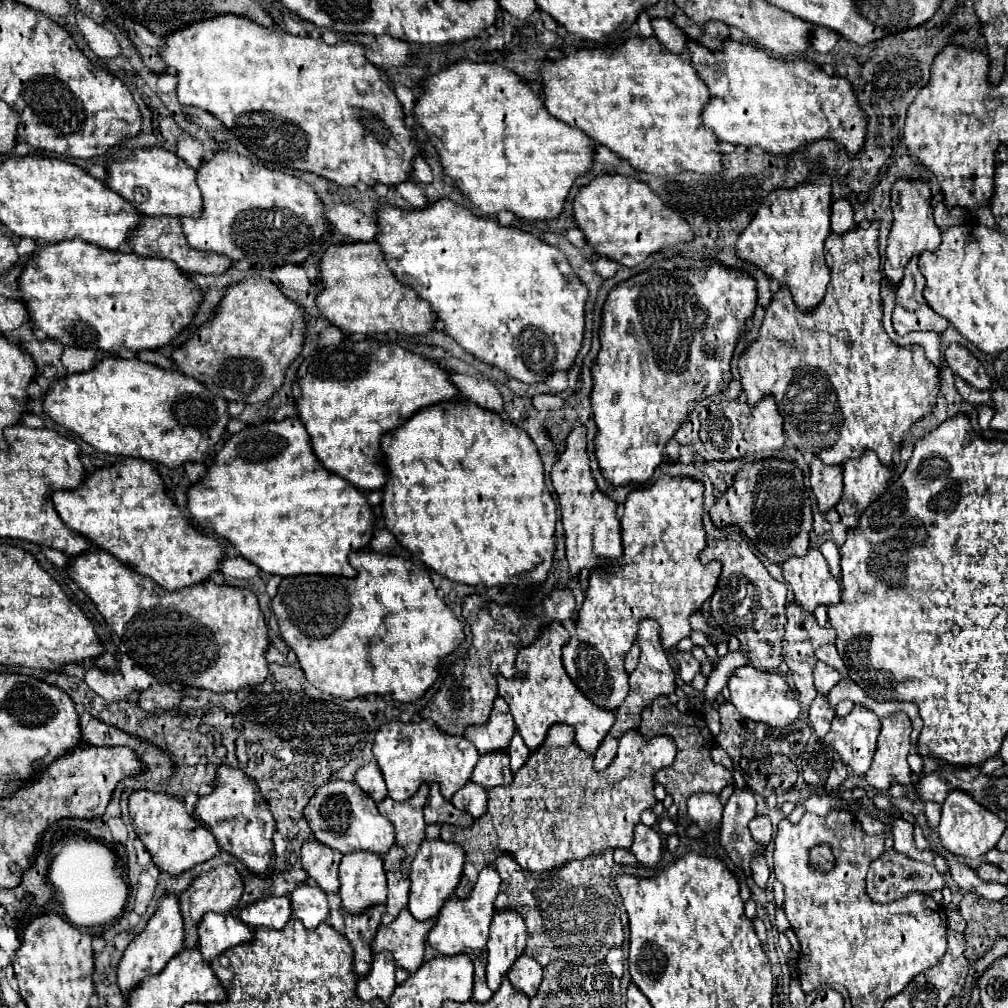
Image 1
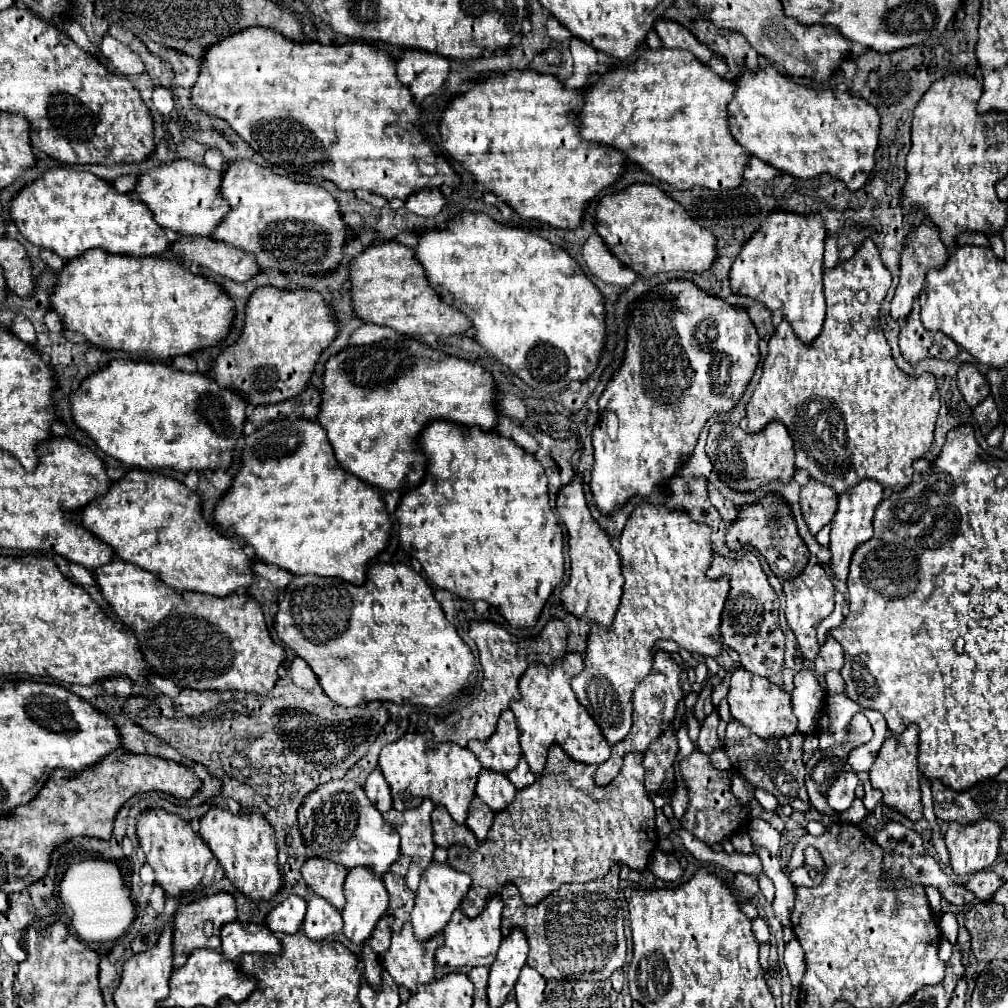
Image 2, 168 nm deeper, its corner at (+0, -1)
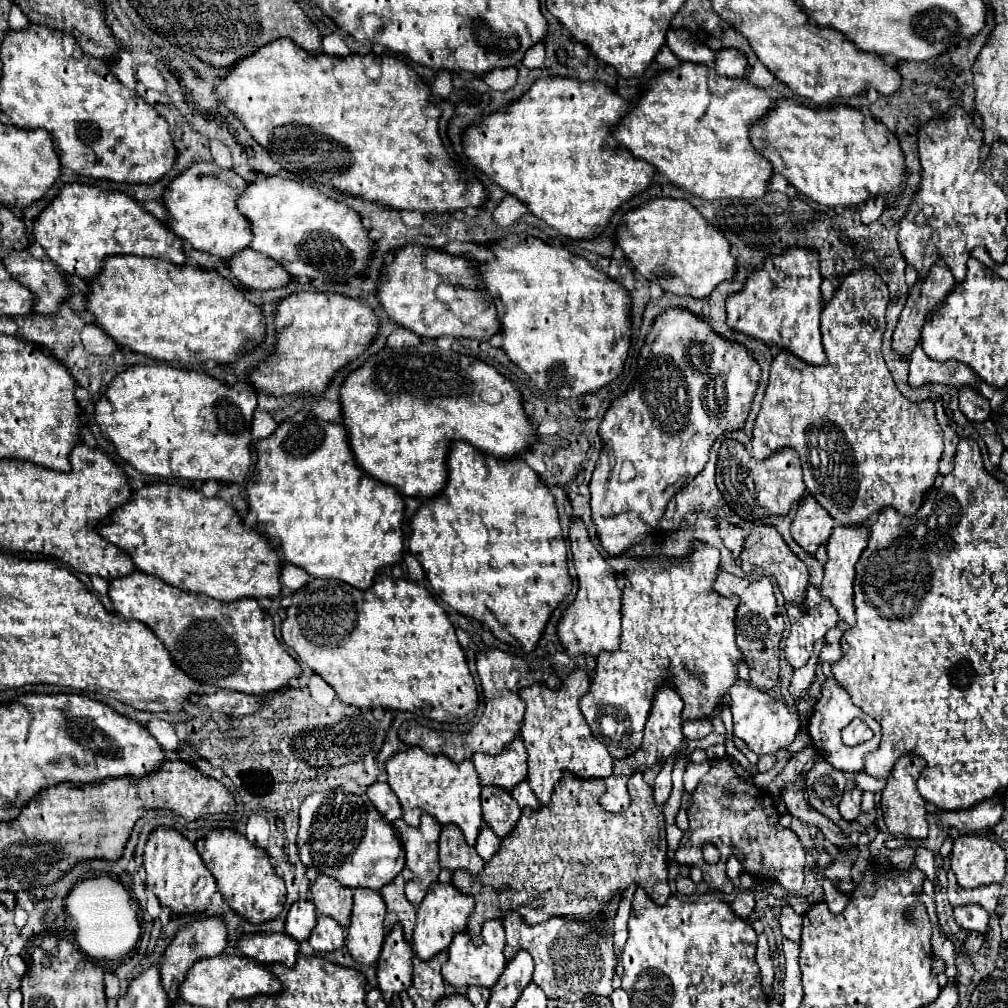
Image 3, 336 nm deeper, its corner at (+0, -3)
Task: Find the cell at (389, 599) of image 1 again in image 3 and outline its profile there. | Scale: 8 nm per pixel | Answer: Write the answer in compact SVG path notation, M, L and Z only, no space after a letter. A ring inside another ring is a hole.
M378 575L367 591L359 591L343 581L313 579L291 595L281 637L303 663L335 689L337 697L351 707L399 709L423 713L435 721L449 721L469 713L473 715L479 705L477 685L469 673L451 621L423 585L409 583L405 578Z

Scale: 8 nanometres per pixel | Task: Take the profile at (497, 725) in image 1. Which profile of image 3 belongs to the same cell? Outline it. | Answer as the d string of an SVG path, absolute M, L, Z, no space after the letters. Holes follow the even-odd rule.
M519 737L513 739L499 755L473 755L473 765L479 773L481 785L499 785L511 791L527 777L527 751Z

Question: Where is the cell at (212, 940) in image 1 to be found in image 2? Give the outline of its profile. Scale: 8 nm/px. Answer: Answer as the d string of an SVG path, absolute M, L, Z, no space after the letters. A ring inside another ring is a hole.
M231 921L221 929L221 949L227 959L237 961L245 953L283 953L281 941L267 925Z

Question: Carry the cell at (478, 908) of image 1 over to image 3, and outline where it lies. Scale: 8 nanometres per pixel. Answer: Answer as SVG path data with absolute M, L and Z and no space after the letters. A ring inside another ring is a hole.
M491 919L483 925L481 929L481 937L483 943L475 945L467 931L459 931L455 933L455 939L451 941L451 947L447 949L449 959L443 965L443 979L449 981L455 987L469 987L469 985L485 985L485 987L493 987L495 981L499 979L499 975L503 973L507 959L503 955L503 947L505 947L505 929L503 929L503 921L501 919Z

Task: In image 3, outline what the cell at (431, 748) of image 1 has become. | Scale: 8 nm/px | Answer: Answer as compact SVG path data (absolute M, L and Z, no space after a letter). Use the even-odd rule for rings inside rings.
M409 747L407 751L395 753L387 761L387 783L391 785L393 793L397 795L401 809L403 809L403 821L417 827L419 815L429 813L433 815L441 825L455 823L465 835L465 841L469 845L475 845L475 839L479 835L479 829L483 825L481 817L481 783L479 775L473 767L473 763L467 759L463 763L453 763L451 759L439 755L425 753L421 747Z

